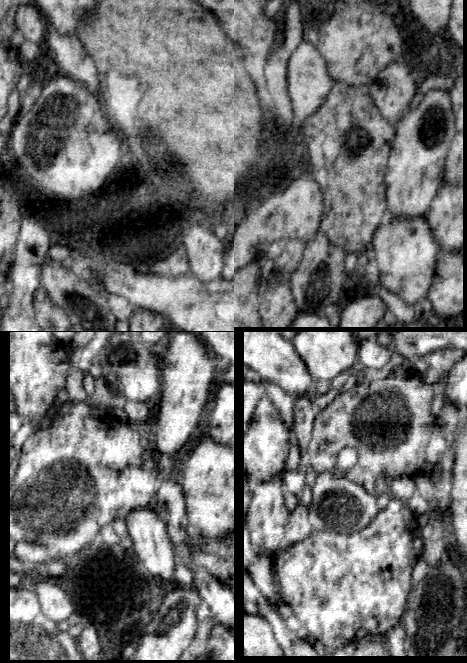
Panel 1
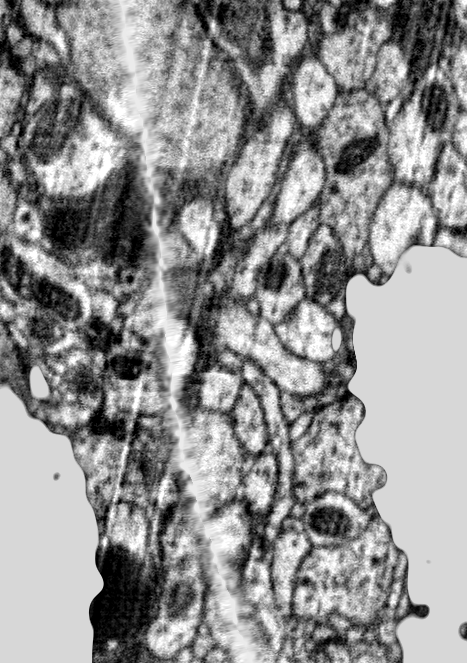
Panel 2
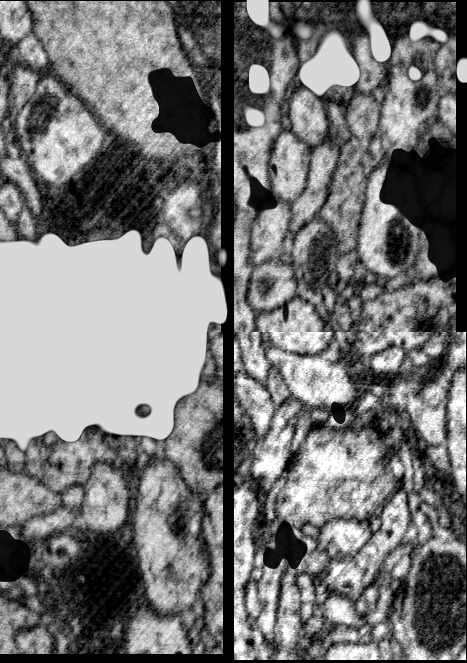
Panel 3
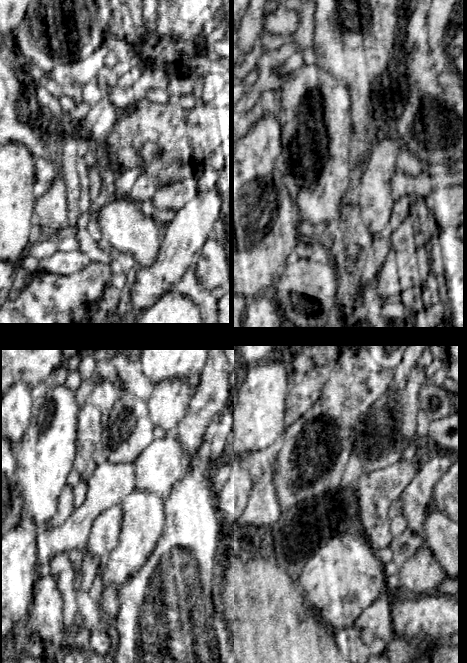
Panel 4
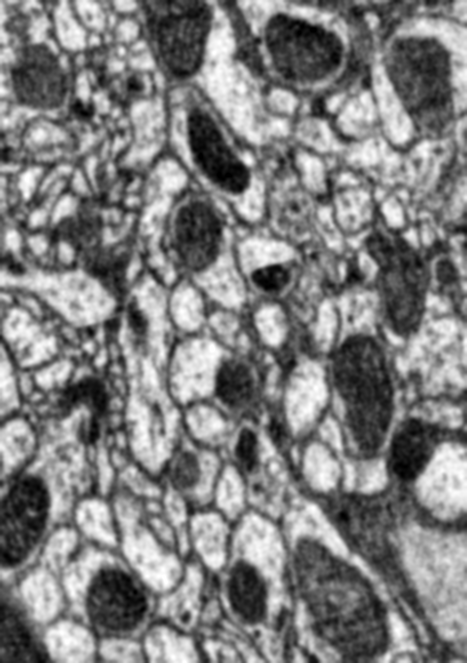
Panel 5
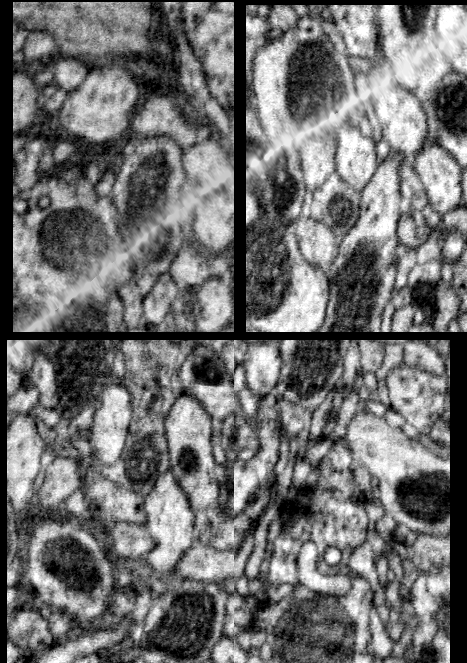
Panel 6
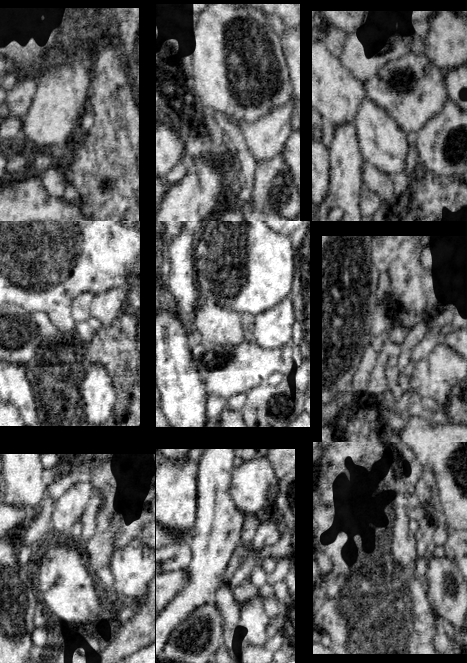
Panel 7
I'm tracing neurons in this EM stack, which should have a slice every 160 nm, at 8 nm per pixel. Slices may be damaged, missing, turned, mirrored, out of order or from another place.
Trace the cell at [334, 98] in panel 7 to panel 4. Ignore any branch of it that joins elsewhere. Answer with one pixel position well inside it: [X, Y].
[45, 454]

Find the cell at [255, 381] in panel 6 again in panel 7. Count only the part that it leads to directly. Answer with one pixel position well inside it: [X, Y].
[274, 328]

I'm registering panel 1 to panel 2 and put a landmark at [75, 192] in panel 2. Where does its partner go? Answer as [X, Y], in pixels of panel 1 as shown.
[74, 185]

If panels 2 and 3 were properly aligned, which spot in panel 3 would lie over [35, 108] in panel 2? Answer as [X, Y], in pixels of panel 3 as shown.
[21, 102]

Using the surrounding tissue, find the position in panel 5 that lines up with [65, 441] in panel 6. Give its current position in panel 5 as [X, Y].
[366, 166]

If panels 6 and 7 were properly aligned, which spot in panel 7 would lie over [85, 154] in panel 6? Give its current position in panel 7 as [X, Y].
[38, 180]

